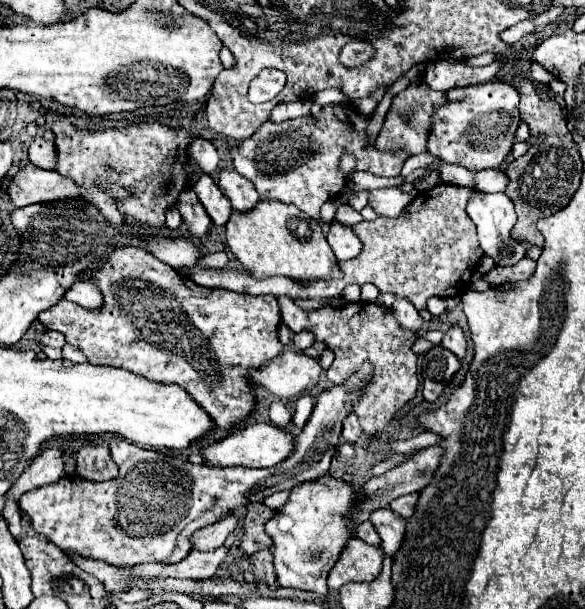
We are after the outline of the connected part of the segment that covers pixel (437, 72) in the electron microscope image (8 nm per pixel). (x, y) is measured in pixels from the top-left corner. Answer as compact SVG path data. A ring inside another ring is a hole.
M498 58L492 64L482 66L482 68L472 68L472 66L466 66L458 60L438 60L438 62L430 64L430 70L426 68L426 82L430 84L432 90L448 92L450 88L486 84L504 66L506 64L502 64L502 60L498 60Z

